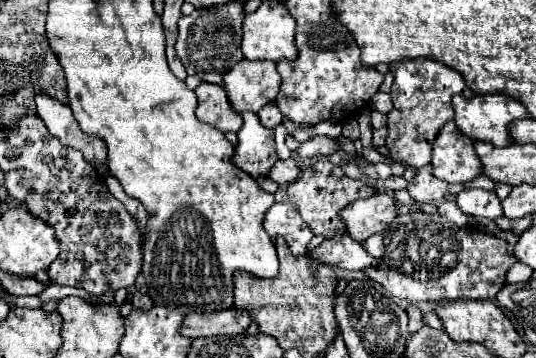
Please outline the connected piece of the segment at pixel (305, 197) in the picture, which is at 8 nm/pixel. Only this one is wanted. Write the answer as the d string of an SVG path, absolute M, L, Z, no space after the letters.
M328 159L318 161L312 167L304 169L302 175L294 183L290 183L290 187L288 187L290 203L294 203L298 207L302 219L308 223L312 233L314 235L324 235L326 239L334 237L336 233L346 233L346 225L342 223L342 217L340 217L344 207L348 207L356 199L370 197L374 193L376 191L372 187L346 177L342 173L342 169L334 163L330 163Z

